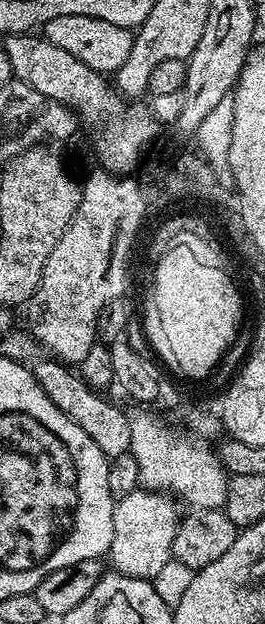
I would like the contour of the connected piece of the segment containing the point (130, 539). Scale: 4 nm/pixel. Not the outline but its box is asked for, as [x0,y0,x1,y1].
[107,490,179,581]

